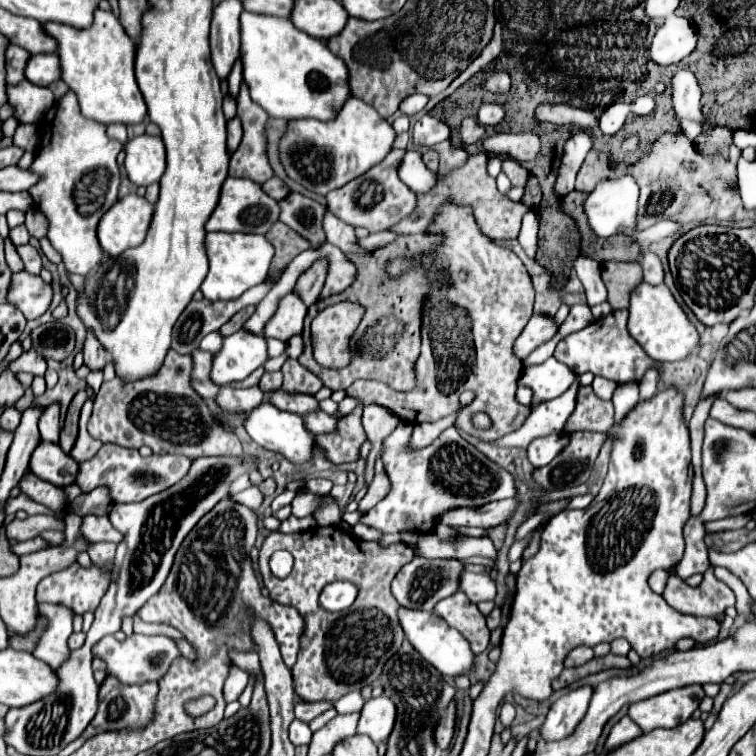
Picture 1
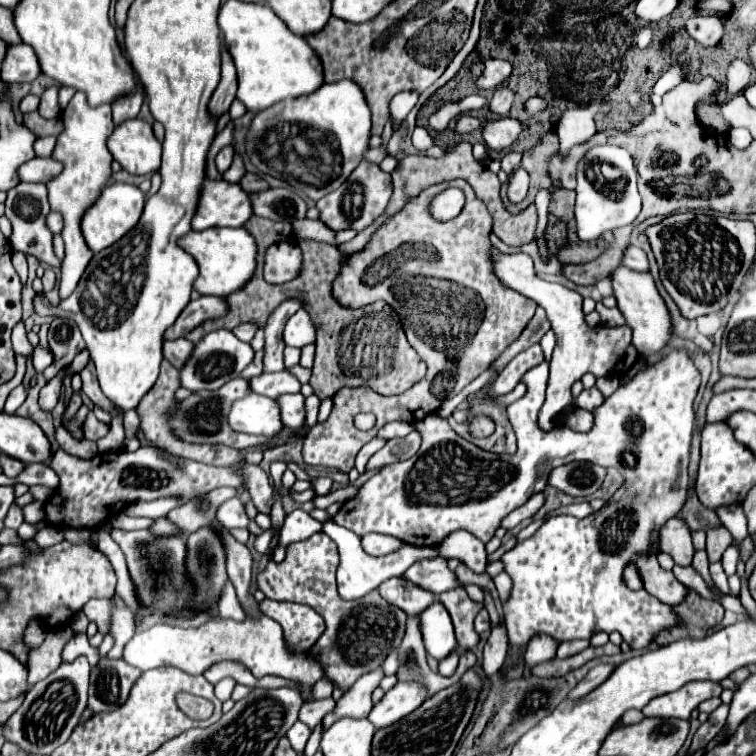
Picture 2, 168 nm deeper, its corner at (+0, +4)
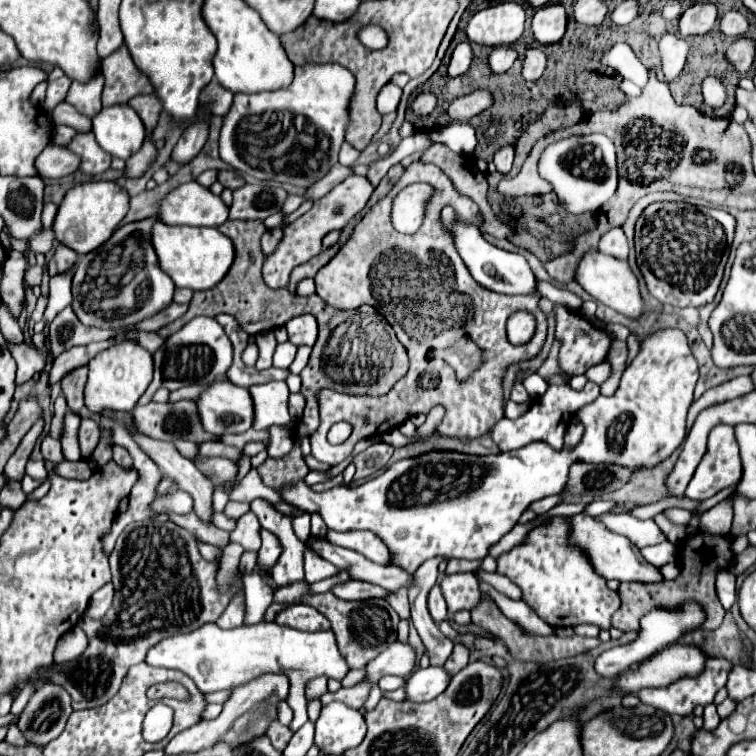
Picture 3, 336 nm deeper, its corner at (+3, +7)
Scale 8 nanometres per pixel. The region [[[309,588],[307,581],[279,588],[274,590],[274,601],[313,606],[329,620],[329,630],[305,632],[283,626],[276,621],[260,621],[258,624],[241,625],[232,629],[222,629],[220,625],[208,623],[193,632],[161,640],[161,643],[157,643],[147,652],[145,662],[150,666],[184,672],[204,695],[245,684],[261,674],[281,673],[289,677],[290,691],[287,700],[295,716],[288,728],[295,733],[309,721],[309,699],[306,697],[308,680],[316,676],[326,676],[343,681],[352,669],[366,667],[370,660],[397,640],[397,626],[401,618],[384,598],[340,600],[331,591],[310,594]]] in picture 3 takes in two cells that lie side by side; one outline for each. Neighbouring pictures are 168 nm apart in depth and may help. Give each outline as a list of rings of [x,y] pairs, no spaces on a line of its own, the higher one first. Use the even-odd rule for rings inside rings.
[[[300,581],[289,587],[274,590],[274,601],[278,603],[302,603],[313,606],[321,612],[329,623],[337,646],[351,669],[366,667],[370,660],[383,652],[394,640],[397,640],[397,626],[401,617],[390,608],[384,598],[371,598],[362,601],[340,600],[331,591],[318,594],[309,593],[310,584]]]
[[[260,621],[258,624],[241,625],[222,629],[220,625],[208,623],[187,634],[171,636],[153,646],[145,657],[150,666],[180,670],[195,683],[198,691],[206,695],[245,684],[265,673],[281,673],[289,677],[289,706],[293,709],[291,732],[297,732],[307,717],[306,683],[316,676],[343,681],[352,669],[342,656],[332,630],[305,632],[283,626],[276,621]]]

